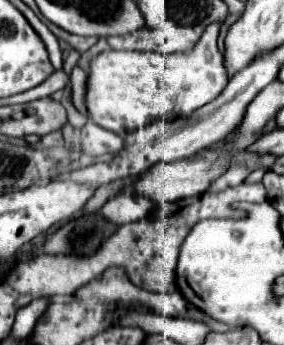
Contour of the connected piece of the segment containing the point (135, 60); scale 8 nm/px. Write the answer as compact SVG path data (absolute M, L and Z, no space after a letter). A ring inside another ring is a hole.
M210 24L190 54L164 56L160 52L130 50L106 50L96 54L90 60L90 72L86 80L84 106L88 118L98 126L124 136L128 132L134 132L136 124L142 124L142 116L162 116L154 122L174 120L178 116L190 116L208 104L228 84L222 52L216 46L218 30L220 26L212 28Z

